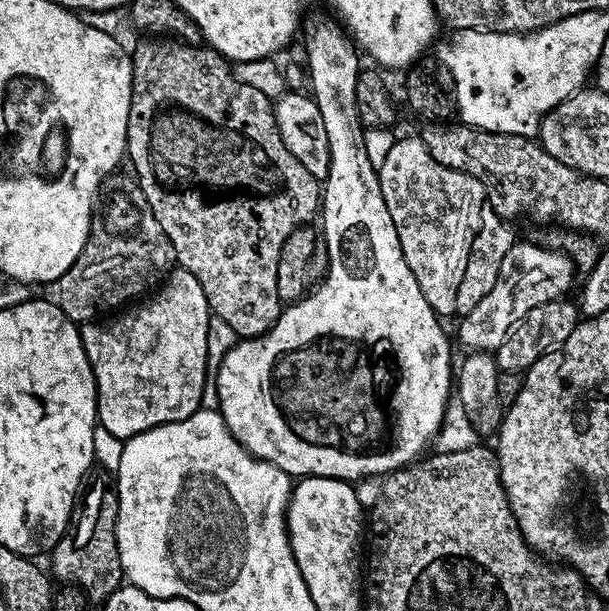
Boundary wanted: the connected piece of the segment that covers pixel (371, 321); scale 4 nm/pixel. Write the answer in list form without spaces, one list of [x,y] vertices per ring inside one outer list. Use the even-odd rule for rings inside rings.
[[[318,20],[310,28],[306,36],[306,60],[304,68],[308,73],[308,88],[314,97],[316,106],[320,106],[320,114],[324,114],[324,134],[328,134],[330,147],[330,169],[320,192],[321,231],[327,240],[330,268],[326,278],[309,294],[302,297],[296,304],[283,307],[278,321],[262,336],[239,339],[232,350],[223,358],[216,370],[218,376],[217,411],[221,412],[226,428],[238,439],[251,454],[284,470],[292,478],[304,476],[327,476],[333,480],[358,482],[365,477],[385,477],[398,468],[413,464],[431,447],[437,437],[445,418],[446,405],[452,397],[452,368],[450,372],[450,340],[442,329],[443,321],[428,306],[424,294],[420,290],[420,282],[416,282],[416,274],[408,270],[408,262],[404,262],[404,250],[400,250],[400,238],[396,238],[396,226],[392,226],[392,214],[388,214],[388,206],[384,206],[384,194],[380,194],[378,169],[372,166],[365,150],[365,134],[362,119],[356,106],[356,82],[360,71],[358,64],[359,49],[348,35],[341,23],[330,20]]]

